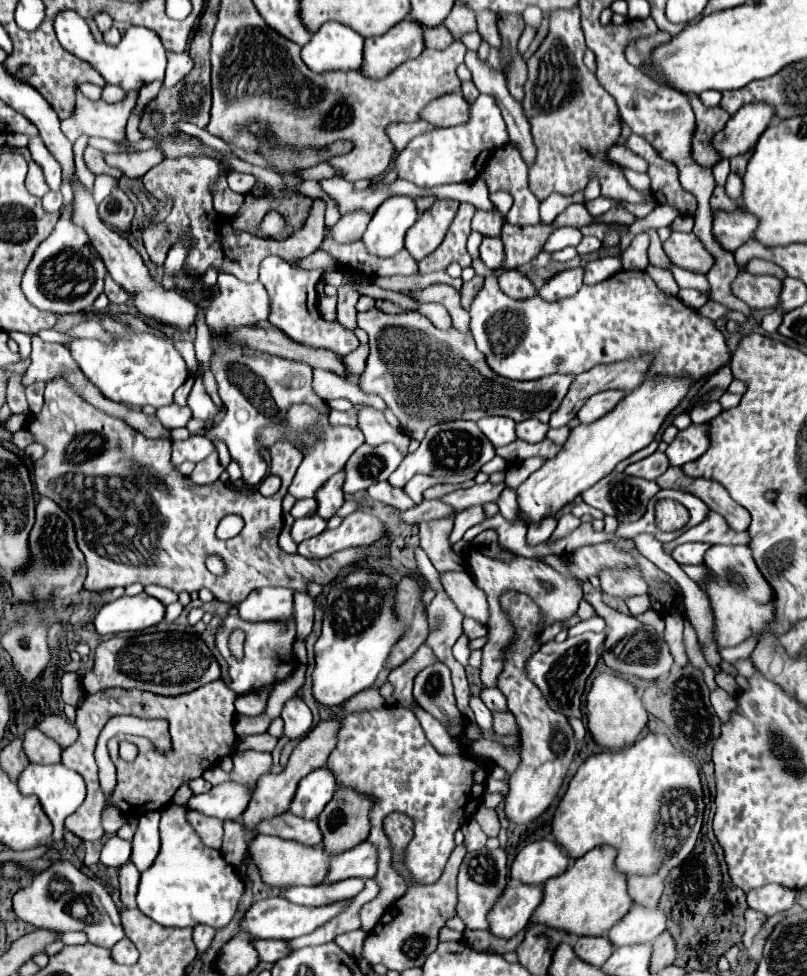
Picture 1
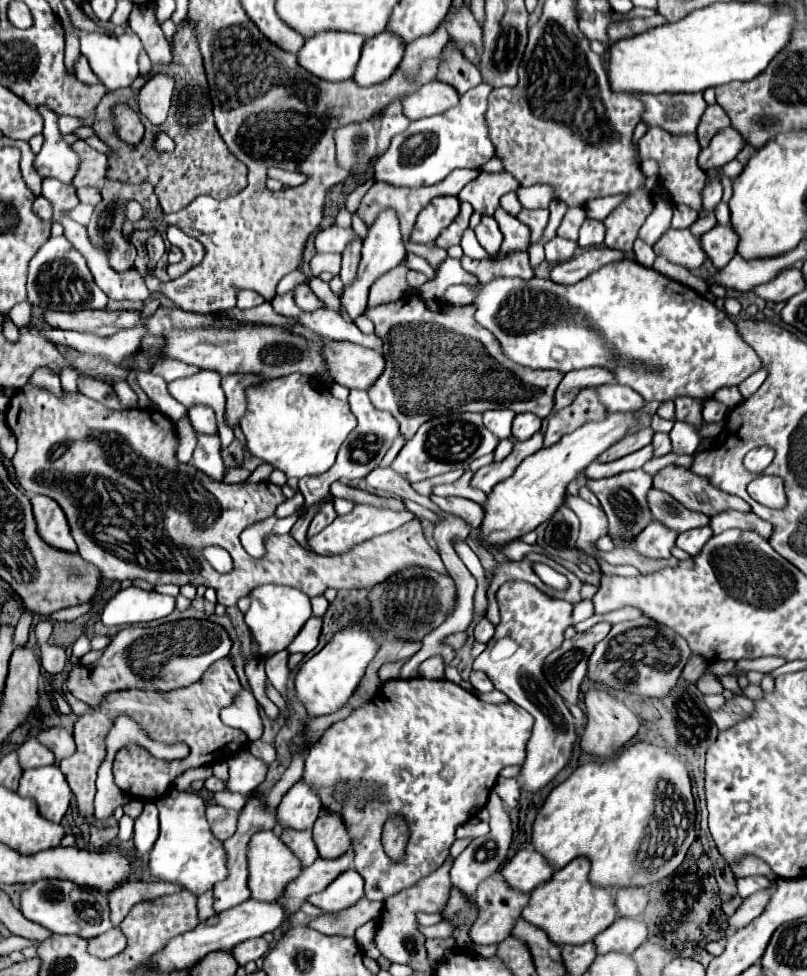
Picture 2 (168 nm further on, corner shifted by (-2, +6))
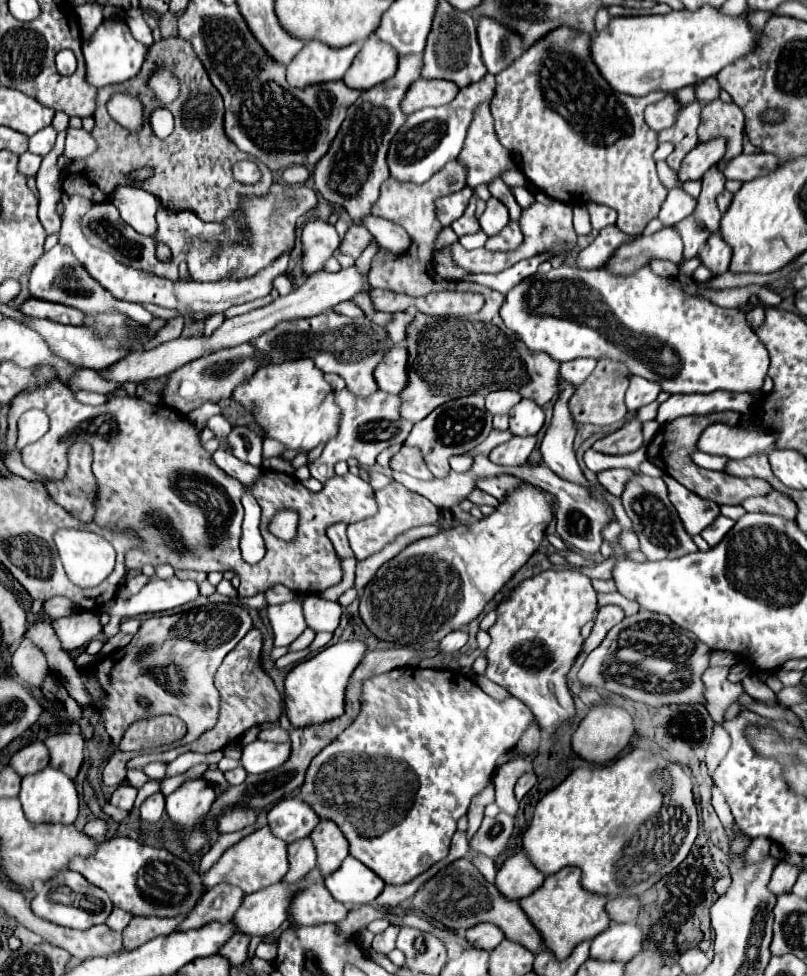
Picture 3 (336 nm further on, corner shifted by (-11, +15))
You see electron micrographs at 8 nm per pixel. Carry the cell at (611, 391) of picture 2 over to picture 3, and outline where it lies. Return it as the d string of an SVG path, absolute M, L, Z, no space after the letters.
M631 377L629 381L629 389L627 389L627 395L625 395L625 403L627 403L627 409L629 411L637 411L641 409L643 405L649 405L651 401L657 399L659 395L659 385L643 379L643 377Z

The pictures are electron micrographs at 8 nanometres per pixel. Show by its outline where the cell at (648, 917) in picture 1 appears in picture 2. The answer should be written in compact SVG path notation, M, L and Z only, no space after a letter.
M616 918L616 922L594 938L598 954L622 952L632 954L642 942L646 942L648 930L640 918Z

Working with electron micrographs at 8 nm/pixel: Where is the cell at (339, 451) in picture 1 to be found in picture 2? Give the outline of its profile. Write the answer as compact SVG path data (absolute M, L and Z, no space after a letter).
M288 374L246 388L246 414L240 418L246 446L256 458L282 470L288 478L324 474L354 426L356 418L350 406L336 400L322 380Z

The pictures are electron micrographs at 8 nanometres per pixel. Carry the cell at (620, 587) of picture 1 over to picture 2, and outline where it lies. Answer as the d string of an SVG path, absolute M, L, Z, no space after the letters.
M654 522L652 526L648 526L644 532L640 532L632 546L640 552L646 554L648 558L670 558L672 548L676 546L676 538L680 532L666 528L660 522Z

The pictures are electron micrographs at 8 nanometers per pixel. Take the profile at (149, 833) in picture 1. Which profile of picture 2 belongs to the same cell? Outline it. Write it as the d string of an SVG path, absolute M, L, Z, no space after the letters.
M146 802L142 814L134 824L134 846L140 854L148 854L158 838L158 808L154 802Z

